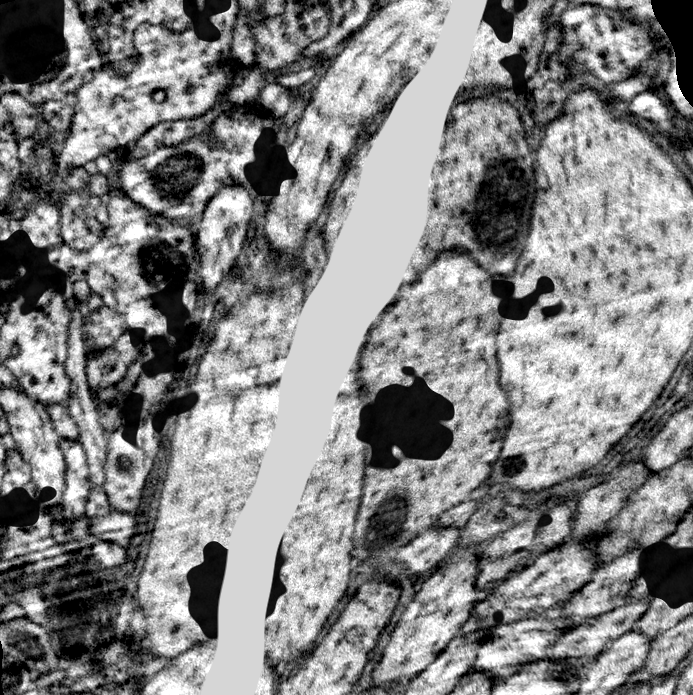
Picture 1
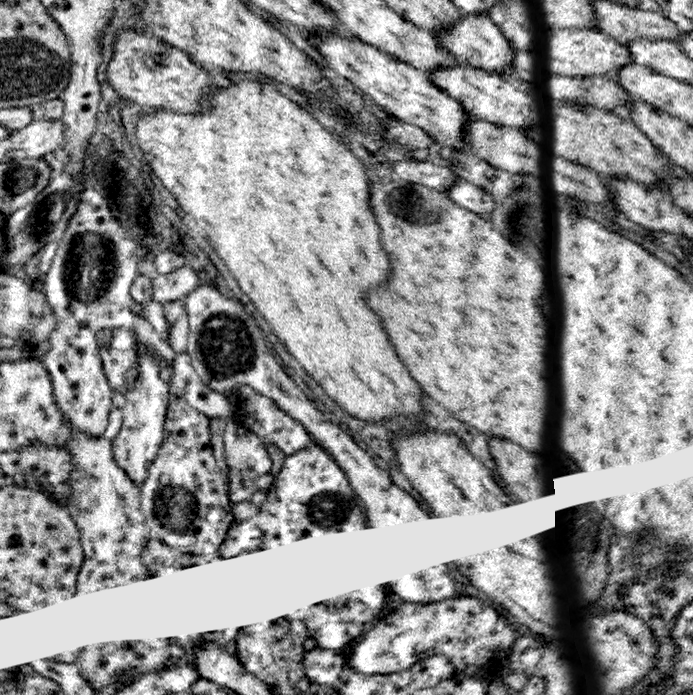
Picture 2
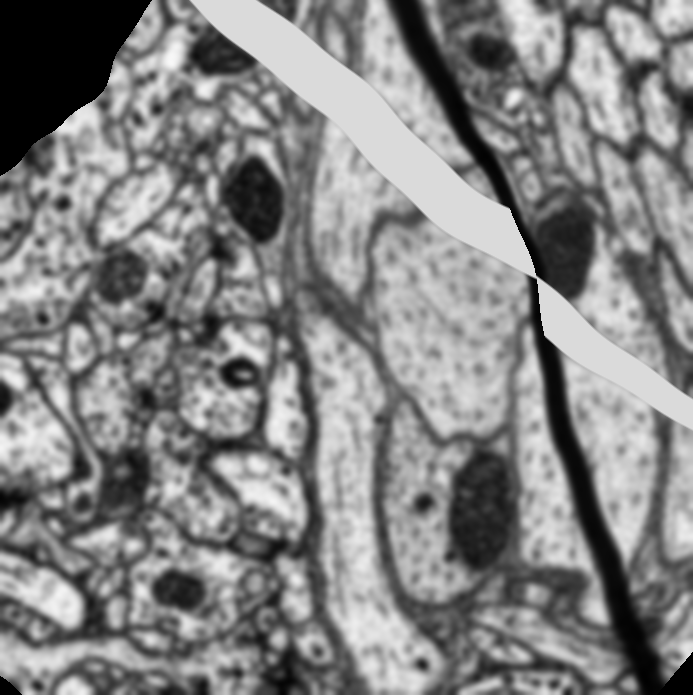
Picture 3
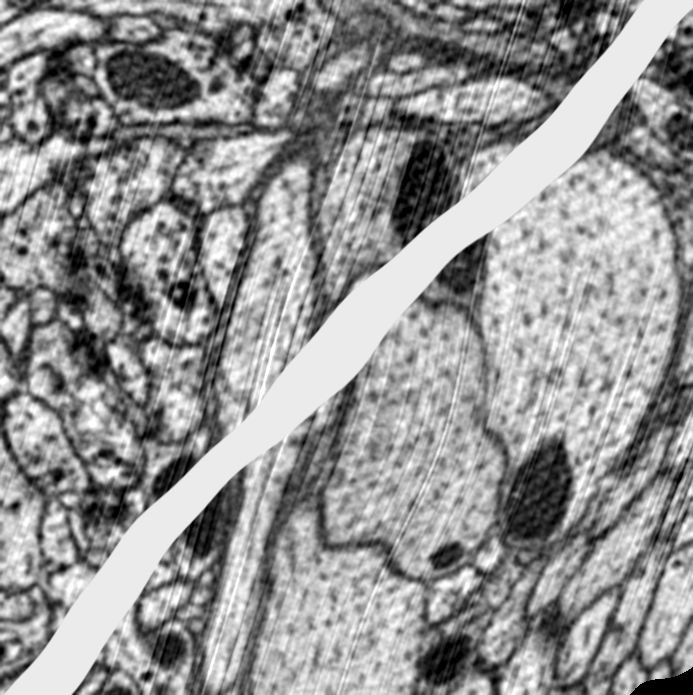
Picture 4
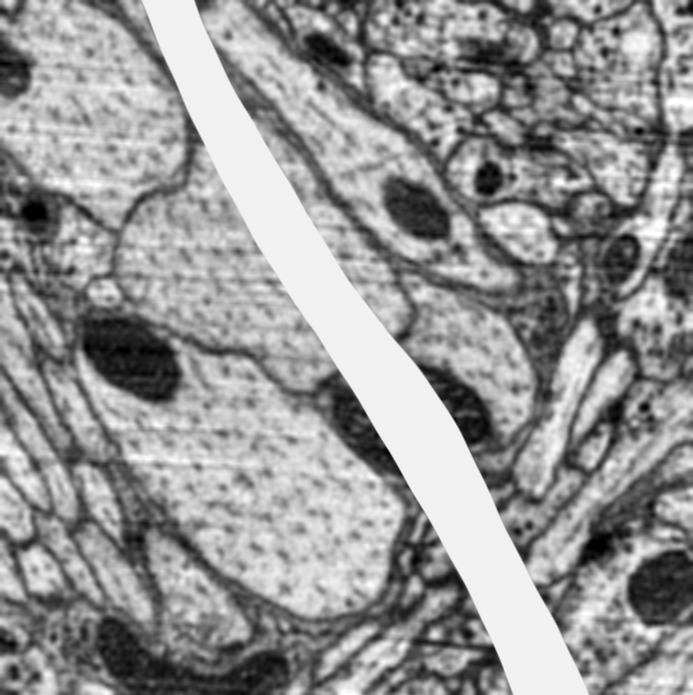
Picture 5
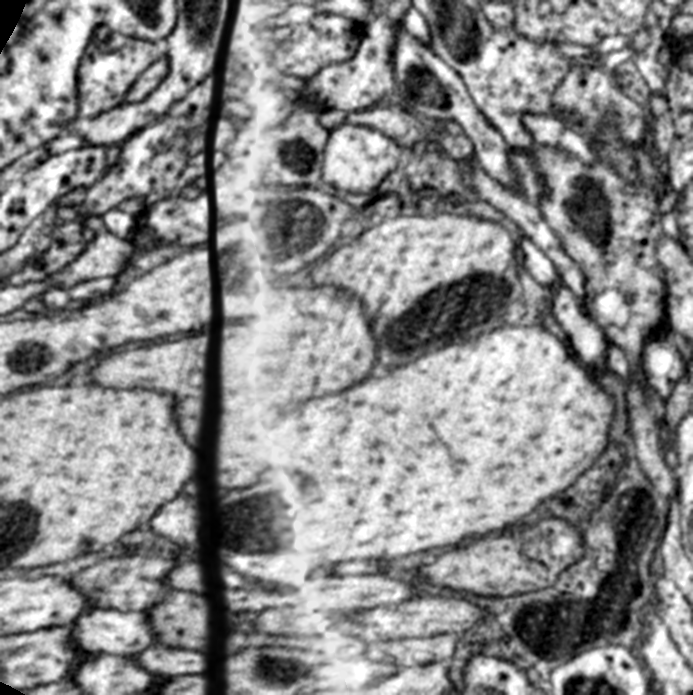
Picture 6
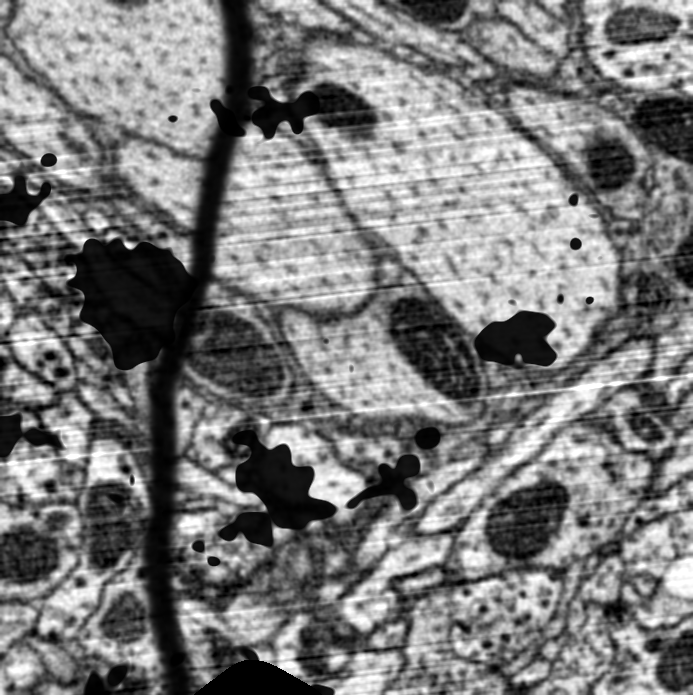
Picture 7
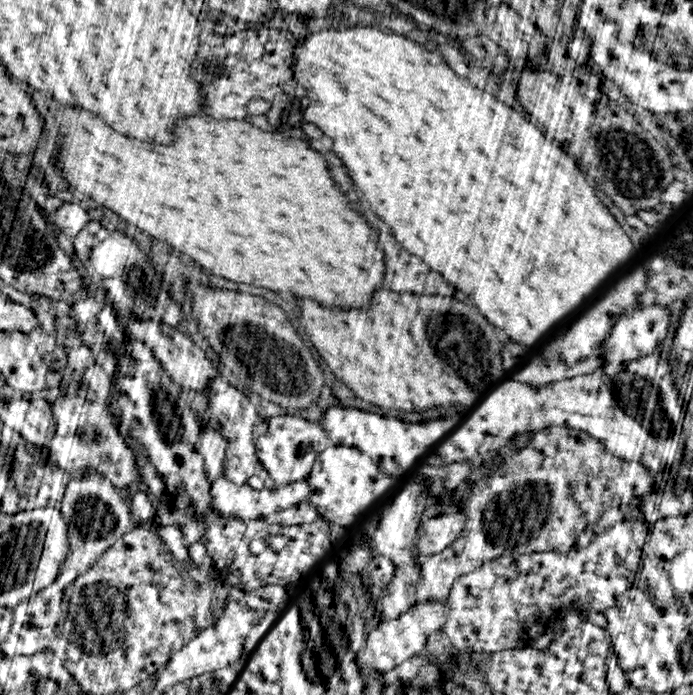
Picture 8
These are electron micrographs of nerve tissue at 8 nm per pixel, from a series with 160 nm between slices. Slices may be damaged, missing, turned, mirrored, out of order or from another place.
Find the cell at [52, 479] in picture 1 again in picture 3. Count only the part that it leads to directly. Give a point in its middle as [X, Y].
[130, 203]

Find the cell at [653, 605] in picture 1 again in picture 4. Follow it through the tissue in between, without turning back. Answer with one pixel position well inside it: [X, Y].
[681, 582]

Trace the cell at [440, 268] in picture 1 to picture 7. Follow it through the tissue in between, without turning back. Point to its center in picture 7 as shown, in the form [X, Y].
[244, 204]

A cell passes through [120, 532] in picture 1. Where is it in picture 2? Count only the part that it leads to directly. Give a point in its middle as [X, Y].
[170, 288]

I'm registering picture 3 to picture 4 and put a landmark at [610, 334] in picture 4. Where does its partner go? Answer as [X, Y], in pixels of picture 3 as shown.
[590, 421]

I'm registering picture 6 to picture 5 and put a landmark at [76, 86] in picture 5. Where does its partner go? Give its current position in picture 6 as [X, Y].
[75, 456]

